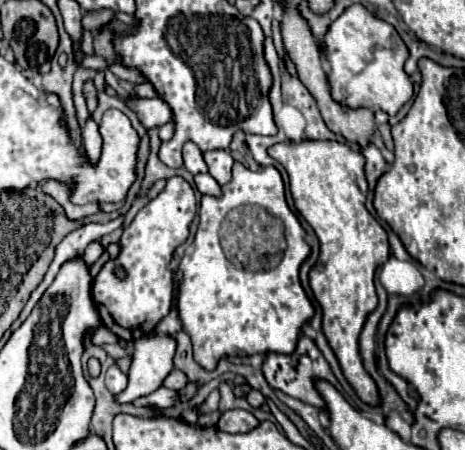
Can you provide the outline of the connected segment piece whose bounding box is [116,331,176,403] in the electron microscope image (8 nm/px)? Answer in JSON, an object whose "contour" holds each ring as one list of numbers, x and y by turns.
{"contour":[[158,331,132,343,132,363,128,371,128,387,116,395,118,403,132,403,134,399,152,393,162,385,166,375,174,369,176,339]]}

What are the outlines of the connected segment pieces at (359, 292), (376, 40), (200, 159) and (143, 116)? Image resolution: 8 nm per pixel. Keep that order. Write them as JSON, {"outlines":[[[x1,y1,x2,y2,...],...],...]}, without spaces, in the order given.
{"outlines":[[[286,141,272,145,268,153,288,171,294,207,312,225,320,241,320,255,310,269,308,279,314,297,322,307,322,331,328,345,356,395,368,405,378,405,380,391,362,365,358,337,368,315,378,305,374,273,388,261,390,243,382,225,364,207,368,195,364,157,338,141,300,141,298,145]],[[356,3,346,9,324,35,326,61,330,63,328,83,336,103,348,109,370,109,370,105,396,115,404,103,412,99,412,81,404,71,408,47,396,29,374,17,364,5]],[[188,141,182,149,182,155,184,155,184,167,196,175,196,173,208,173,208,165,204,163,204,155,200,151,200,147,192,141]],[[126,97,124,103,138,115,140,123,146,129,154,129,154,127,162,127,166,123,172,121,172,109,166,105,166,101,162,101,160,97]]]}

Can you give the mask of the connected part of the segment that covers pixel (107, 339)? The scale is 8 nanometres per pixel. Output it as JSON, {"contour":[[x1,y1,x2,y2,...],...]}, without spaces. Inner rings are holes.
{"contour":[[100,325,92,337,92,344,102,346,104,344,112,344,118,342,119,339,114,333,108,330,104,325]]}

